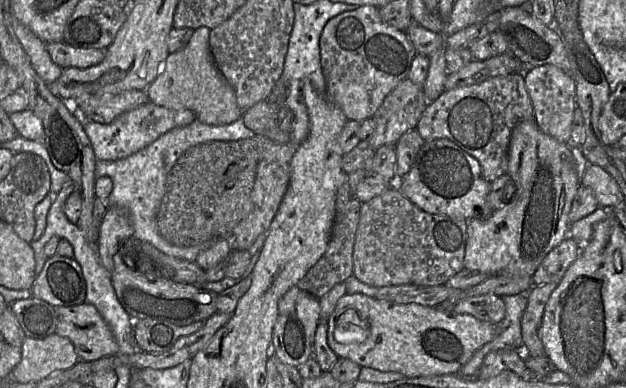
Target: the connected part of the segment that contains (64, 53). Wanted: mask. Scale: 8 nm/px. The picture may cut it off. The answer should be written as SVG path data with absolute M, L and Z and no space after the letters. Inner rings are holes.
M63 42L46 43L46 50L52 61L62 69L87 68L103 61L106 49L79 48Z

